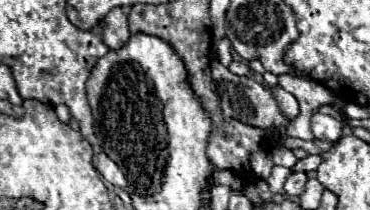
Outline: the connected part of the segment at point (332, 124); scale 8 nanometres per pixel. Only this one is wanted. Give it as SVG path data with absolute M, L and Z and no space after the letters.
M315 112L311 118L311 132L319 140L339 140L341 138L341 122L329 114Z

